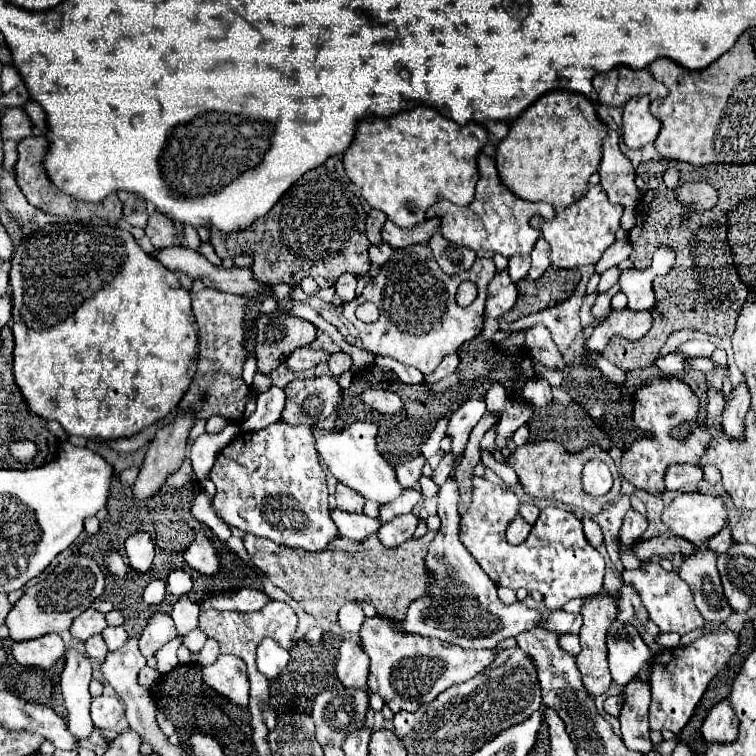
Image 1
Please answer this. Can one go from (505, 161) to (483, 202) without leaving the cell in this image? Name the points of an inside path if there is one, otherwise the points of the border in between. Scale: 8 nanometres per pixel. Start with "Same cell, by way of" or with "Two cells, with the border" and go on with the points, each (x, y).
Two cells, with the border (494, 158), (502, 183), (520, 199), (531, 202)

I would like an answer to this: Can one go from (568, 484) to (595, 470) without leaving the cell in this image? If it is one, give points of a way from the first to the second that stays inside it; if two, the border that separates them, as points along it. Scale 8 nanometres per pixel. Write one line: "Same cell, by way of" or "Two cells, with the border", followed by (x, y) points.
Two cells, with the border (612, 487), (604, 496), (588, 495), (583, 490), (582, 475), (586, 463), (591, 460), (600, 460), (606, 463), (613, 475)

